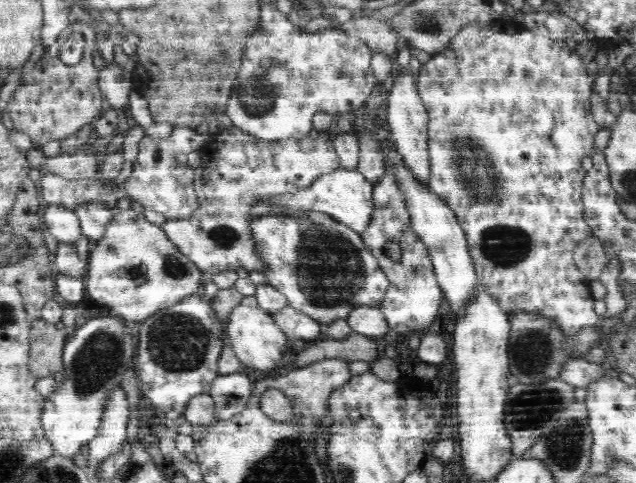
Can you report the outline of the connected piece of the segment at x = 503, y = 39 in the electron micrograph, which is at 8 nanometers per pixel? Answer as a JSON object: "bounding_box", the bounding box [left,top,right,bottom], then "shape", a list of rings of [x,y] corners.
{"bounding_box":[416,17,604,334],"shape":[[[495,17],[489,23],[473,23],[464,27],[449,42],[442,53],[434,54],[421,65],[416,89],[428,113],[427,139],[429,152],[429,187],[449,204],[461,228],[465,232],[467,245],[472,258],[479,285],[484,285],[507,313],[515,309],[527,313],[542,313],[553,318],[566,334],[574,334],[579,329],[600,324],[604,319],[594,311],[591,290],[573,260],[573,252],[582,240],[591,236],[591,229],[584,218],[584,203],[581,197],[582,185],[587,171],[582,167],[582,158],[591,156],[594,148],[594,135],[600,130],[591,113],[592,90],[595,77],[588,73],[582,58],[571,50],[565,41],[549,39],[528,30],[522,23],[508,22]]]}

